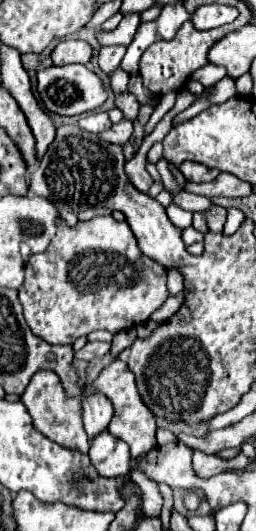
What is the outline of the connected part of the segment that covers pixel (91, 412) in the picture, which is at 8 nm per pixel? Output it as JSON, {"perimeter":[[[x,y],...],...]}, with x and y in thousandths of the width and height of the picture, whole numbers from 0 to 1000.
{"perimeter":[[[348,738],[316,753],[316,780],[332,814],[355,829],[355,821],[379,821],[395,810],[410,810],[441,783],[441,765],[395,738]]]}

